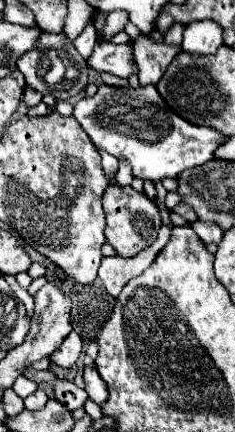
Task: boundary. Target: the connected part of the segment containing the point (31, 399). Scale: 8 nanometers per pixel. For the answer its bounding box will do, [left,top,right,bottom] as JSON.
[24,389,48,411]

